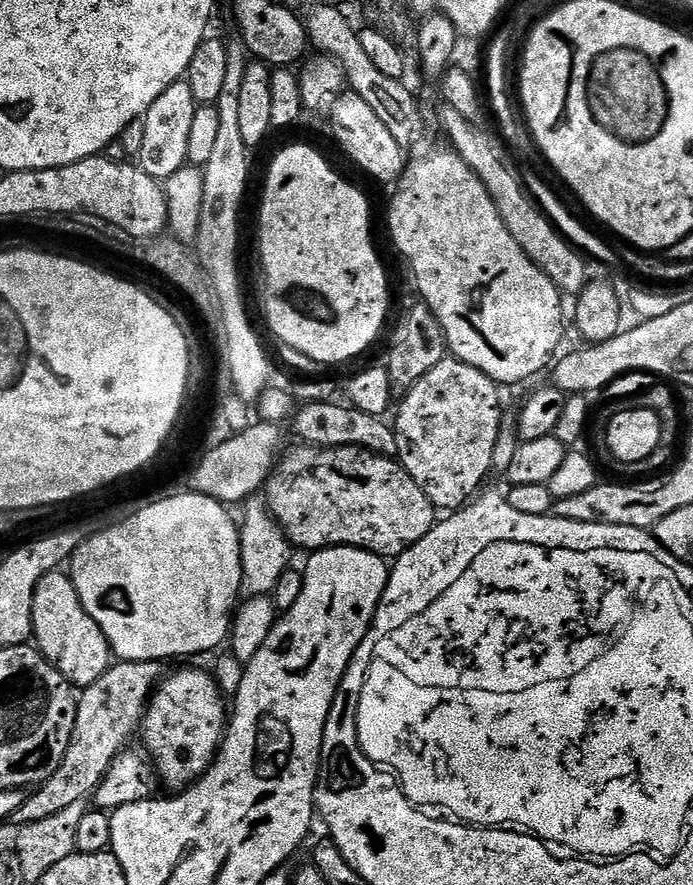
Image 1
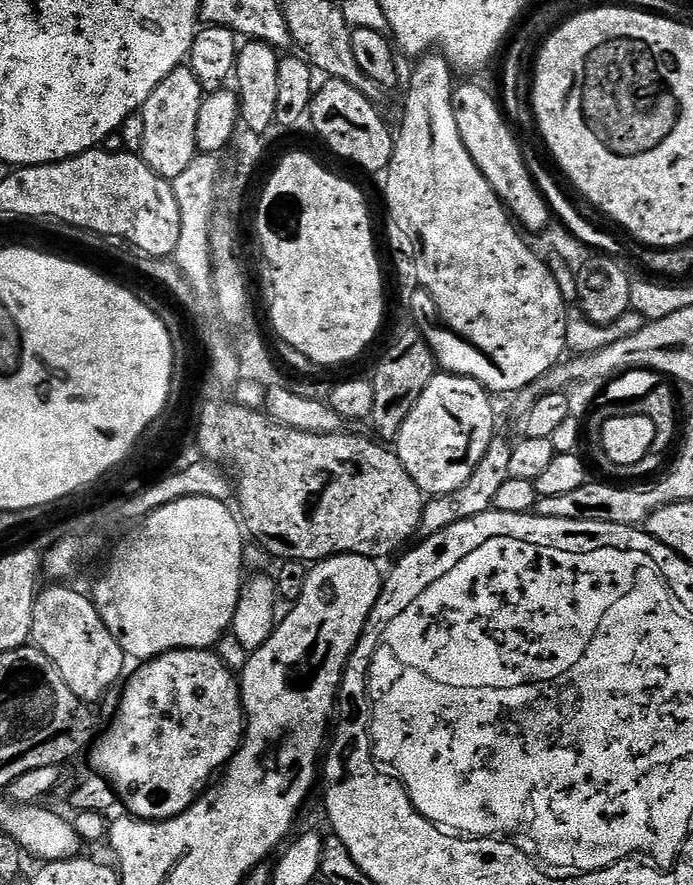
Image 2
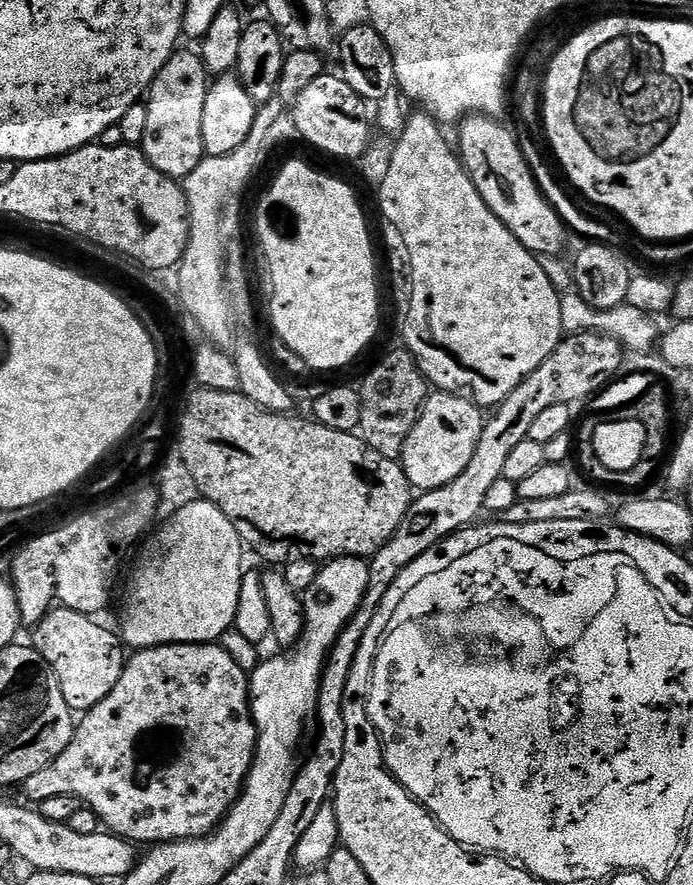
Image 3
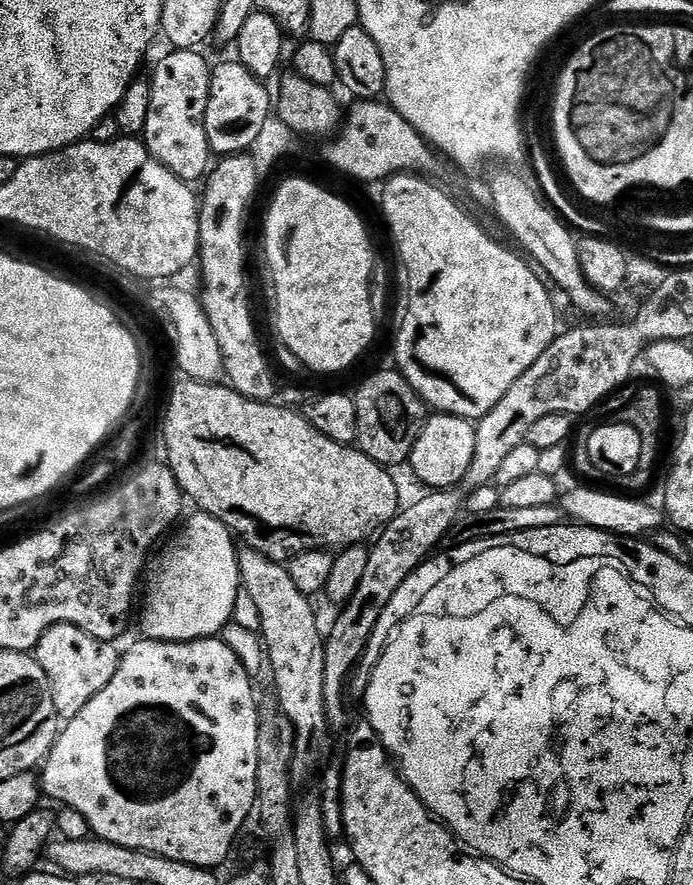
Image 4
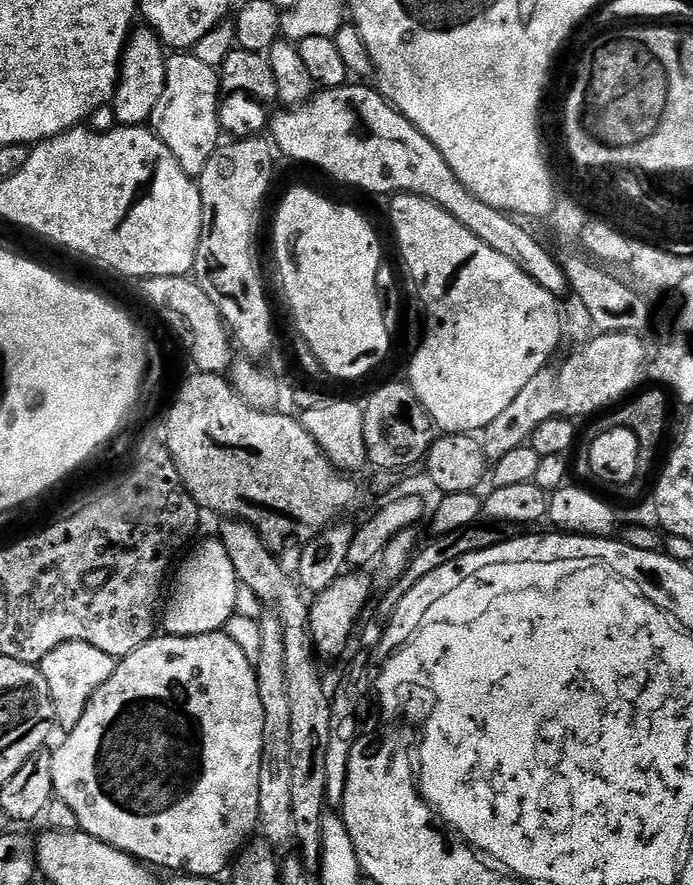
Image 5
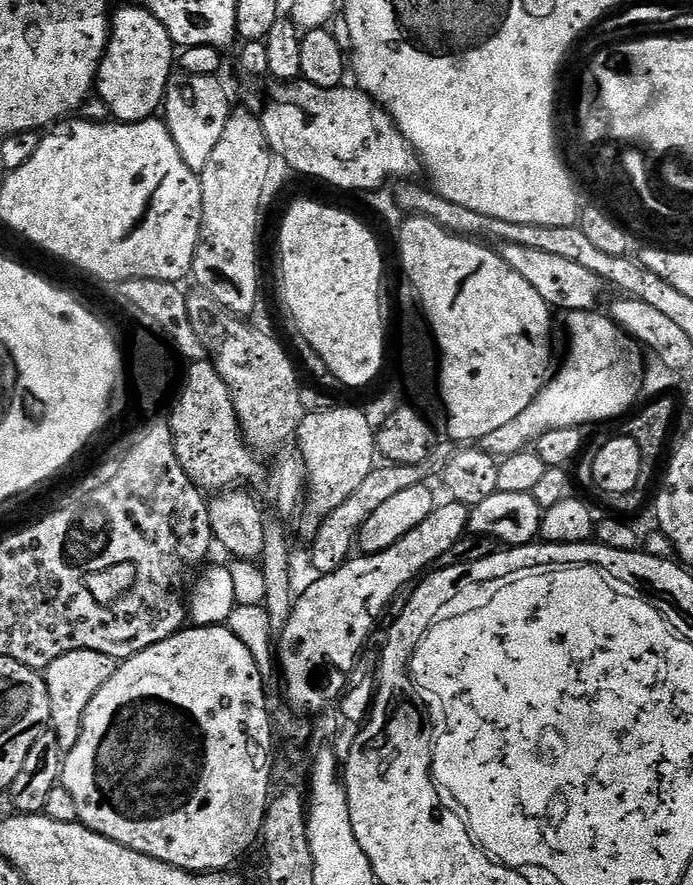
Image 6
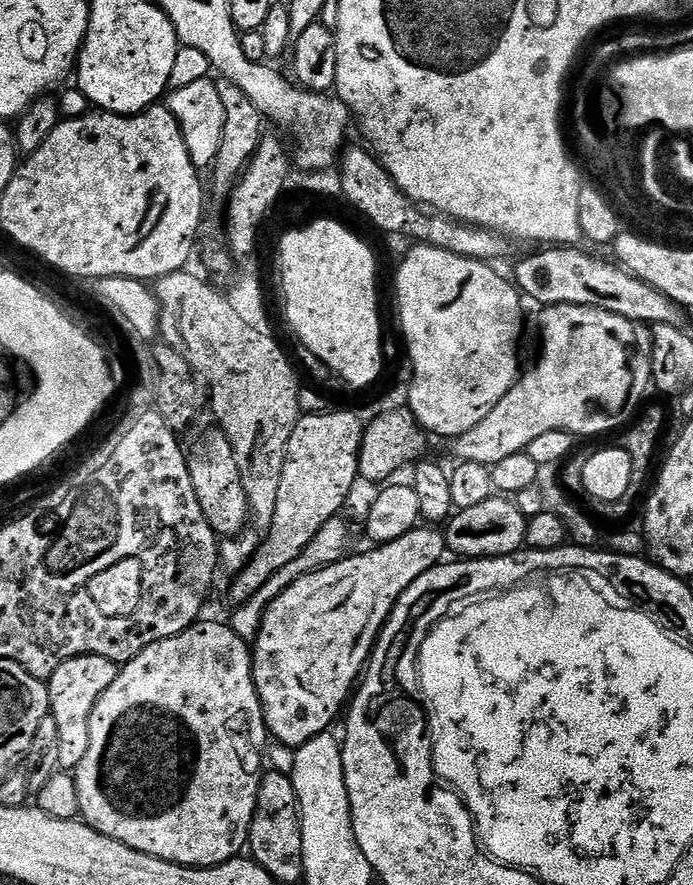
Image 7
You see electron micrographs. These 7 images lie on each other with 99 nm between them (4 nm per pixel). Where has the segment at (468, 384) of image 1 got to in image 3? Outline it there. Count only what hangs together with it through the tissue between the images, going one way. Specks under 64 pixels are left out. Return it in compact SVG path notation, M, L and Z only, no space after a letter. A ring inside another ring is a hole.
M436 390L429 395L406 438L402 455L404 473L413 489L421 493L432 492L446 486L446 482L454 482L454 478L470 466L470 458L474 458L474 450L478 450L478 438L482 438L486 419L485 413L480 412L483 412L481 405L463 394Z

